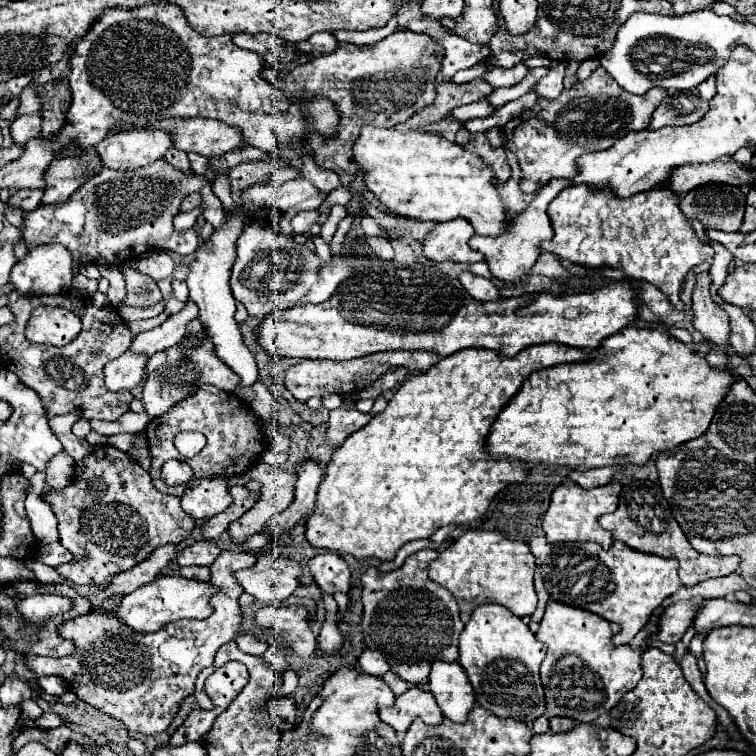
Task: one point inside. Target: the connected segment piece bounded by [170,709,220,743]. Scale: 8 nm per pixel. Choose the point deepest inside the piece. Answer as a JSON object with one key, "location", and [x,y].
{"location":[199,722]}

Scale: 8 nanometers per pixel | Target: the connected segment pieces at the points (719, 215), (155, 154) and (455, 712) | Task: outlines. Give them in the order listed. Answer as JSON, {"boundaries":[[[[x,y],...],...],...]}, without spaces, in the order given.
{"boundaries":[[[[702,187],[686,193],[680,207],[688,219],[698,219],[706,229],[740,231],[744,221],[746,197],[740,191],[704,191]]],[[[136,129],[128,133],[116,133],[96,145],[102,161],[110,169],[136,169],[154,163],[164,157],[172,147],[170,131]]],[[[436,661],[430,671],[428,689],[434,695],[440,711],[454,723],[464,723],[476,703],[474,689],[464,669],[454,661]]]]}

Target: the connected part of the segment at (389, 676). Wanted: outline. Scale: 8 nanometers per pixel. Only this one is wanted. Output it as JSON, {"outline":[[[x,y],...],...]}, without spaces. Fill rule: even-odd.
{"outline":[[[388,671],[388,673],[384,673],[384,677],[382,677],[392,689],[394,689],[394,693],[396,695],[402,695],[404,691],[408,691],[410,689],[410,685],[408,683],[404,683],[400,677],[396,677],[392,671]]]}

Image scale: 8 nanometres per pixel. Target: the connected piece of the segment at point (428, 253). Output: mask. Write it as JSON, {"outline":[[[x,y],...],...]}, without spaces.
{"outline":[[[454,219],[448,223],[438,223],[422,241],[422,253],[426,259],[436,263],[476,263],[484,261],[484,255],[474,253],[468,247],[468,239],[474,235],[472,225],[466,219]]]}

